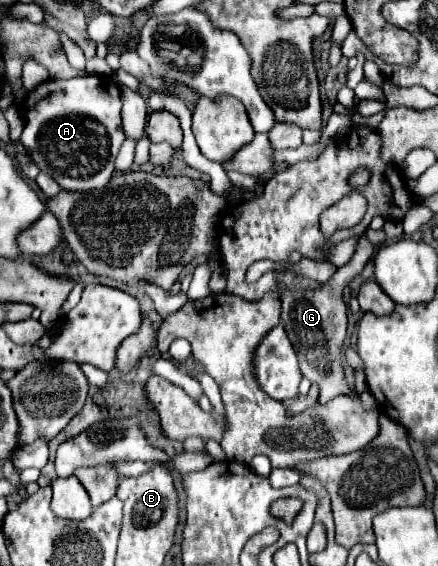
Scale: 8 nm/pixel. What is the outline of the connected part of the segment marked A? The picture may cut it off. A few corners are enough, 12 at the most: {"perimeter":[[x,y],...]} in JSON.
{"perimeter":[[111,76],[25,98],[25,152],[63,190],[107,186],[125,142]]}

